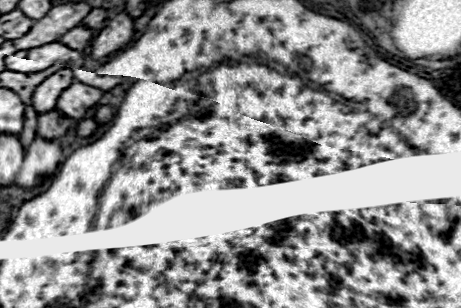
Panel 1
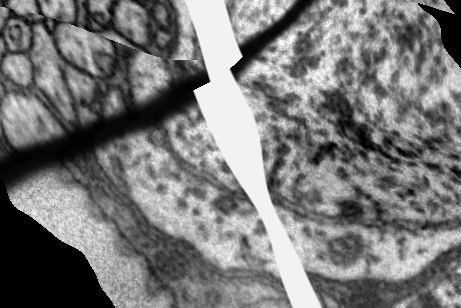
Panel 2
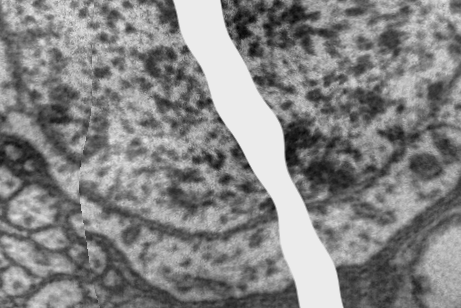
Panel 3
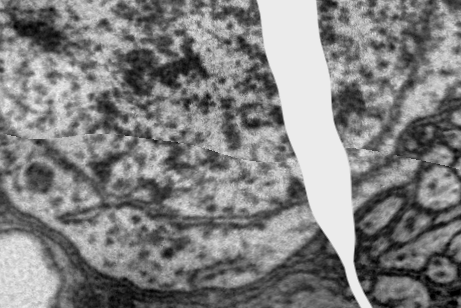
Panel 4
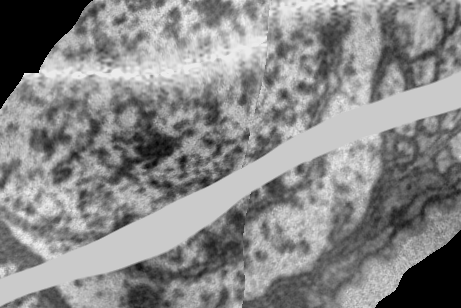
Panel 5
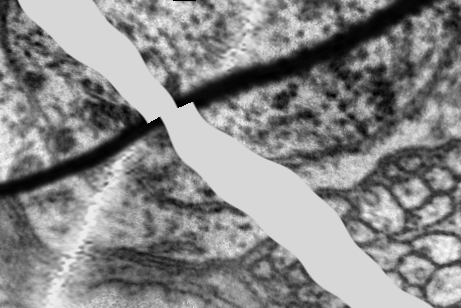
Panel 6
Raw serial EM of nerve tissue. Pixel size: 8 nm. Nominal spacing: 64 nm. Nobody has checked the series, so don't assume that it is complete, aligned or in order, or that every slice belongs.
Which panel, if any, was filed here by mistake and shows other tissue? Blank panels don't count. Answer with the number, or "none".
none

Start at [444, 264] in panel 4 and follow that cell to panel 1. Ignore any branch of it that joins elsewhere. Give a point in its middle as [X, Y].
[35, 4]

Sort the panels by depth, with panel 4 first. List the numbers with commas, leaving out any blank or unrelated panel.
4, 3, 6, 5, 2, 1

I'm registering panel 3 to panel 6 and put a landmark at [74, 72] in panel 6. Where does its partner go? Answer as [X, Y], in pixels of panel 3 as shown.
[404, 62]

